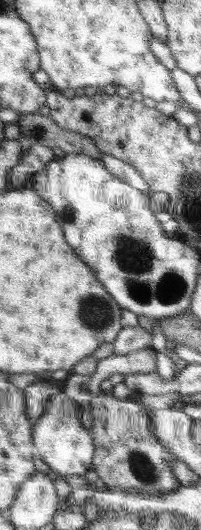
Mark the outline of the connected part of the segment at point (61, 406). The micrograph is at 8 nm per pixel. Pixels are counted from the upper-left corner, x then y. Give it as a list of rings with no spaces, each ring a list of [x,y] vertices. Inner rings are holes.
[[[57,395],[56,397],[53,405],[51,405],[51,400],[48,402],[47,413],[43,413],[32,427],[32,442],[35,444],[37,456],[40,456],[51,470],[57,472],[59,477],[65,479],[67,475],[84,476],[89,469],[92,469],[95,451],[92,435],[81,424],[81,405],[66,395]],[[63,415],[67,417],[67,421],[63,421]]]

